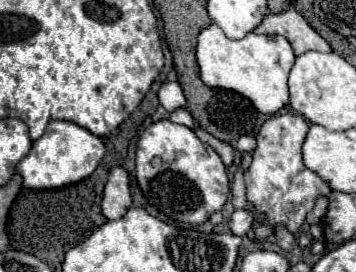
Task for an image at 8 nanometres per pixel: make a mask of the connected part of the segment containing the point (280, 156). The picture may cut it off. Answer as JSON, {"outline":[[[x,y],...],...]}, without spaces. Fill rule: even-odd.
{"outline":[[[277,113],[271,115],[257,133],[257,149],[253,151],[253,161],[243,173],[247,201],[251,203],[251,209],[247,211],[253,215],[253,233],[257,239],[267,239],[269,235],[273,235],[277,225],[287,227],[291,233],[301,231],[305,217],[313,209],[315,201],[331,193],[331,187],[317,173],[307,169],[301,159],[301,147],[307,129],[309,123],[303,115]],[[259,213],[263,213],[265,219],[259,219]]]}

